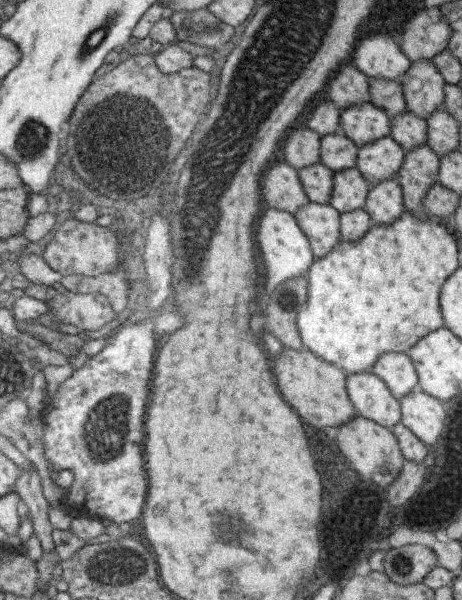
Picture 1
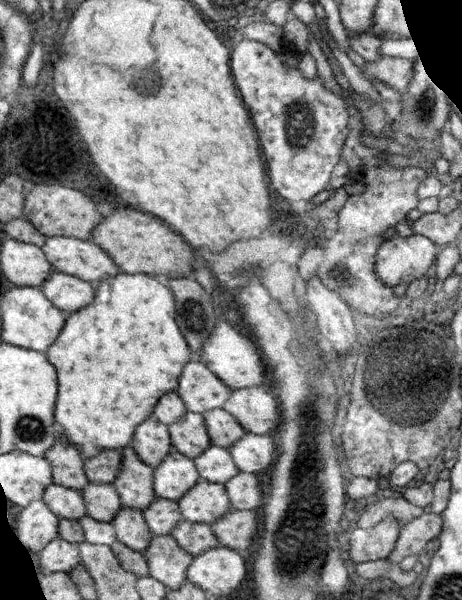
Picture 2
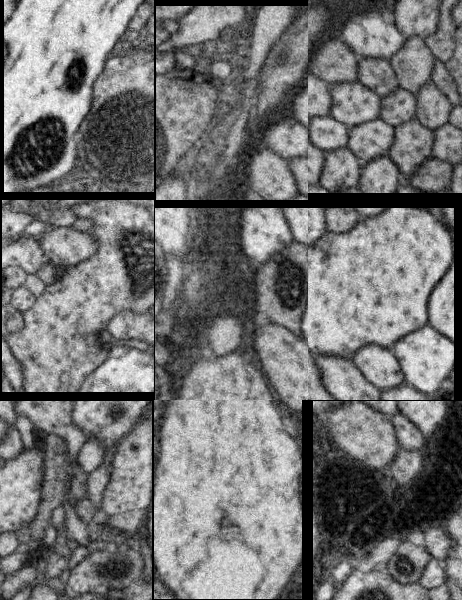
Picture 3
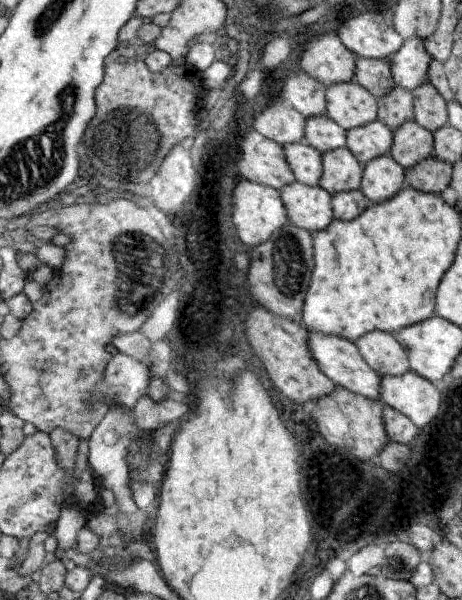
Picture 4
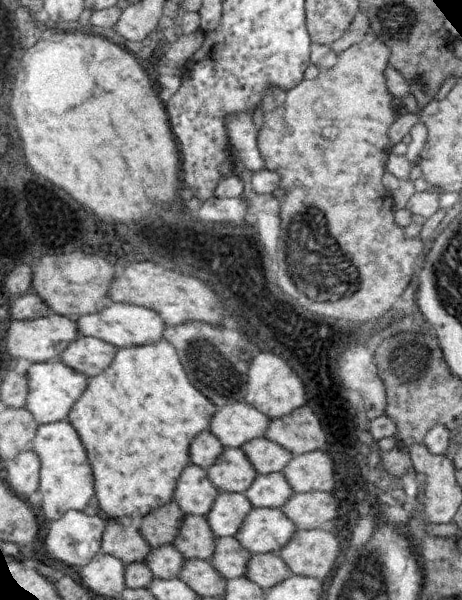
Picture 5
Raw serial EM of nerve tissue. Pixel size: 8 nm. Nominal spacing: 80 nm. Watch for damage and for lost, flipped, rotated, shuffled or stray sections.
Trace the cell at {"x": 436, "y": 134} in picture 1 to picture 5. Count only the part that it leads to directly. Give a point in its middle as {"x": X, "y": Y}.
{"x": 200, "y": 574}

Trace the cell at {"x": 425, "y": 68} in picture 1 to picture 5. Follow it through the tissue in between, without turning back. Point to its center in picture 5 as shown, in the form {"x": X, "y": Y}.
{"x": 245, "y": 598}

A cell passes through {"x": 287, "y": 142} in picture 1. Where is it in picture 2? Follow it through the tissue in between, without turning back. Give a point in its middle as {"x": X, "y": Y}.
{"x": 251, "y": 453}

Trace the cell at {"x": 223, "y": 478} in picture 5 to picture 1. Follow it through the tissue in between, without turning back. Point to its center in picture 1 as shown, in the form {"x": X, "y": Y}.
{"x": 349, "y": 191}

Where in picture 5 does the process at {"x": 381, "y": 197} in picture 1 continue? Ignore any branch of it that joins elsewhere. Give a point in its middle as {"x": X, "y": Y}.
{"x": 195, "y": 492}

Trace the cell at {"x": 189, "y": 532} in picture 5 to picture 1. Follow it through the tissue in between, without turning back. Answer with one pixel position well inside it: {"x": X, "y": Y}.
{"x": 419, "y": 170}

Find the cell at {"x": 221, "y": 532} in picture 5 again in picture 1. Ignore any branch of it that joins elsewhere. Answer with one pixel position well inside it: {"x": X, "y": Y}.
{"x": 377, "y": 162}

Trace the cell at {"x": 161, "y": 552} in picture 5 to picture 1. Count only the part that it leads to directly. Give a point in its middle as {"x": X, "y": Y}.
{"x": 456, "y": 172}

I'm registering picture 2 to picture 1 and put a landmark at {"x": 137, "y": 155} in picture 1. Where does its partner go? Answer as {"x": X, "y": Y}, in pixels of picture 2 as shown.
{"x": 389, "y": 373}

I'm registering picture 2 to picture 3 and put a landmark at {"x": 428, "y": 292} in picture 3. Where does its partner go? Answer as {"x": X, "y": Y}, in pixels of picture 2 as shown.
{"x": 63, "y": 383}

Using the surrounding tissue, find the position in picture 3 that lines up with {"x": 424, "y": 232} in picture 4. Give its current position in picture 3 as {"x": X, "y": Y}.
{"x": 415, "y": 239}

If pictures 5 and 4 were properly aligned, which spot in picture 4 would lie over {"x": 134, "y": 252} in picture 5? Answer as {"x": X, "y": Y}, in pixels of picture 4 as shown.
{"x": 277, "y": 398}

